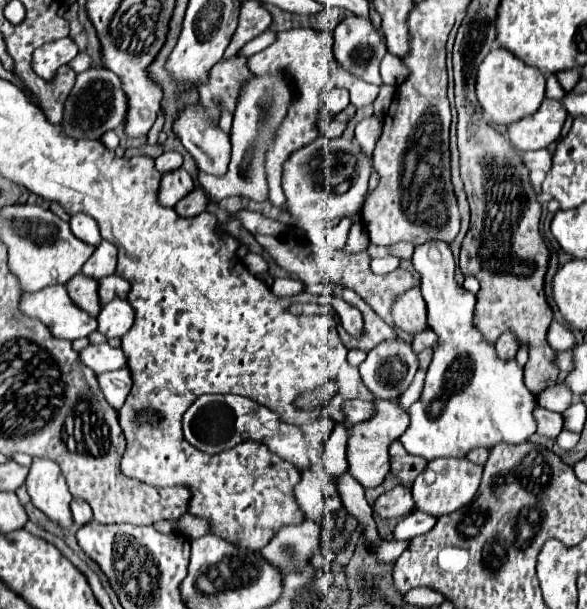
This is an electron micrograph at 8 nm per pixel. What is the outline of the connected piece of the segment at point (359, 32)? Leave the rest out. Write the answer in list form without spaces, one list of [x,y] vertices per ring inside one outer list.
[[[349,16],[335,28],[335,58],[337,62],[363,78],[381,86],[379,62],[385,56],[385,44],[369,18]]]

